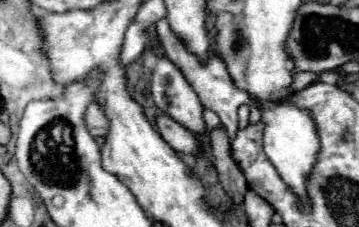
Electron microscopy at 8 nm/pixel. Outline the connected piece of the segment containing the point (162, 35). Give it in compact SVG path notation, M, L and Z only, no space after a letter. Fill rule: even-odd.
M162 18L160 22L156 22L156 34L166 50L166 58L170 58L180 70L182 74L186 76L186 80L190 82L190 86L196 90L200 102L204 108L216 112L220 116L220 122L226 126L228 130L228 136L234 138L236 132L238 132L238 108L246 102L250 102L250 94L244 94L244 90L240 90L232 78L228 78L228 68L224 66L224 62L220 62L220 56L212 56L212 58L206 58L206 60L200 60L196 58L196 54L190 54L176 38L176 34L170 30L166 18Z

